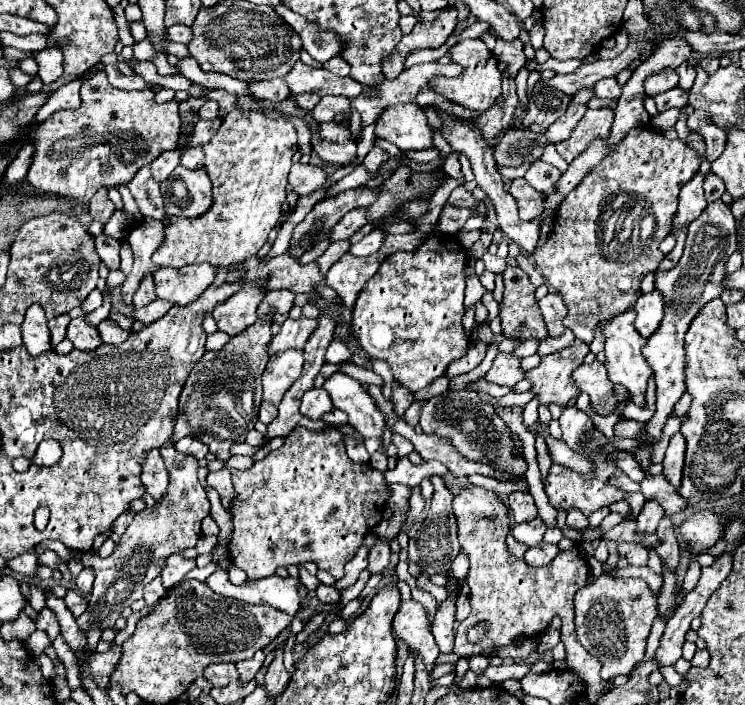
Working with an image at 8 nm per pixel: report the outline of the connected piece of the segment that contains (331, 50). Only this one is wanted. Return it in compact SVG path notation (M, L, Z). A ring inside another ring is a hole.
M278 5L276 13L280 13L280 17L284 17L284 21L288 21L288 25L292 25L292 29L296 29L296 33L304 41L304 49L316 61L324 63L332 57L338 57L344 51L344 43L334 31L322 31L316 23L306 21L306 17L294 13L286 5Z

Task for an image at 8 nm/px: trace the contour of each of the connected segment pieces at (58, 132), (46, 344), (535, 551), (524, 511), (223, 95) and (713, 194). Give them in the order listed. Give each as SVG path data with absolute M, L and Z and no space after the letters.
M98 71L86 81L80 95L80 109L54 113L32 137L36 141L36 157L26 181L36 191L88 205L100 187L126 185L140 167L150 165L160 153L178 147L180 115L176 101L158 105L150 89L114 89L106 79L106 71Z
M40 305L28 307L26 319L22 323L22 339L24 339L24 347L32 355L42 355L42 353L52 351L48 319L46 319L44 309Z
M542 541L540 545L530 547L530 549L526 551L524 561L526 561L528 565L532 565L532 567L544 567L544 565L552 563L552 559L558 555L558 551L560 551L558 545L552 545L552 543Z
M528 491L510 493L510 509L512 509L516 523L528 523L538 517L538 509L536 509L534 499Z
M224 89L208 91L201 96L201 99L206 101L213 100L218 103L220 107L220 114L218 117L220 117L220 119L229 112L234 111L234 109L240 109L240 107L238 107L238 99L236 99L236 96L224 91Z
M710 173L704 179L704 191L706 191L708 203L712 203L712 201L718 201L722 197L722 193L726 191L726 187L724 187L724 181L720 177L716 177L714 173Z

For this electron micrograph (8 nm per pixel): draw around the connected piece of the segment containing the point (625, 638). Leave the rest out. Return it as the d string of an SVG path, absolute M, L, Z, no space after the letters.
M602 573L594 583L586 585L576 593L576 635L578 641L604 665L604 681L620 675L630 675L634 665L644 657L646 639L650 635L650 627L656 619L656 595L642 579L612 579L608 573Z

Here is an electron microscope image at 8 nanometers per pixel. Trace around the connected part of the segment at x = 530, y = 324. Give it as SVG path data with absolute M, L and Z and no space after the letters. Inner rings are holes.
M508 267L504 271L504 305L500 309L502 331L510 339L546 339L548 331L540 307L534 299L536 287L520 267Z

